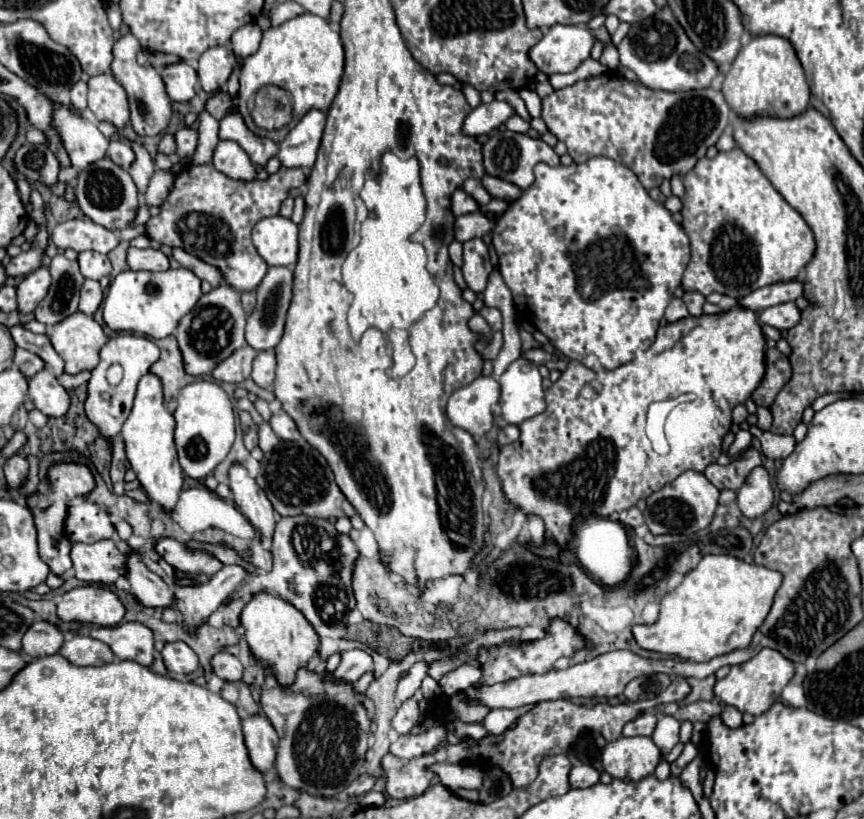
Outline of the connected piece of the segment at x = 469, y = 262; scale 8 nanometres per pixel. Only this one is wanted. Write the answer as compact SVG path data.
M473 239L463 243L463 277L467 281L467 287L473 293L483 293L489 281L489 275L493 271L491 261L489 261L489 253L487 253L487 245L481 239Z

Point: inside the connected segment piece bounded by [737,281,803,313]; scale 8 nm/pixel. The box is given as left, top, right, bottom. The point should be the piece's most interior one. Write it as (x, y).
(771, 295)

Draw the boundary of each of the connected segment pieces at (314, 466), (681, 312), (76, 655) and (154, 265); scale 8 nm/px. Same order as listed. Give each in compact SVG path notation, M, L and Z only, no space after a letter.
M279 441L277 447L265 453L265 457L261 459L257 485L265 491L273 509L281 517L307 515L321 519L337 519L343 515L351 517L355 513L353 505L339 491L333 479L333 471L329 469L325 457L309 443L299 445L293 441Z
M671 299L669 307L665 309L665 319L669 323L673 323L673 321L679 321L679 319L685 319L685 317L689 317L685 303L681 299Z
M75 635L71 641L67 641L59 651L67 661L73 665L93 665L101 667L115 659L113 651L103 643L89 635Z
M131 247L127 253L127 263L131 269L143 269L143 271L167 271L169 269L169 257L159 249L135 249Z

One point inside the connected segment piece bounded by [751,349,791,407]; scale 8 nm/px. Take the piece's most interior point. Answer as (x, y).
(777, 369)

